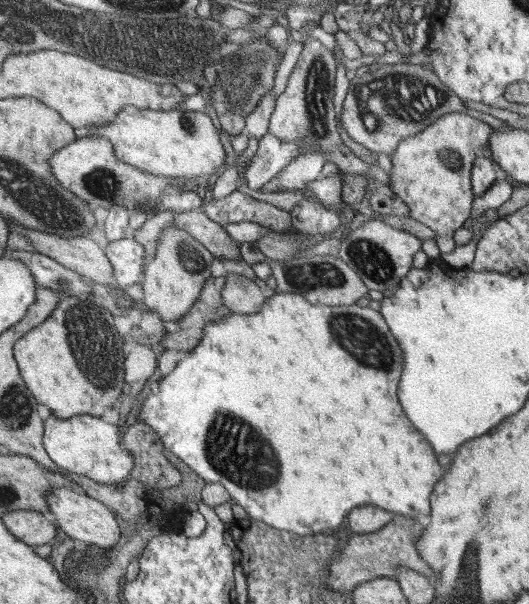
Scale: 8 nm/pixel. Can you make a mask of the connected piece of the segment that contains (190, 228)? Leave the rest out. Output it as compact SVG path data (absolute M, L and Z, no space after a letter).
M194 208L188 212L175 213L174 225L179 230L188 232L211 253L213 257L240 261L242 254L236 242L228 236L220 222L213 222L204 213L204 208Z

